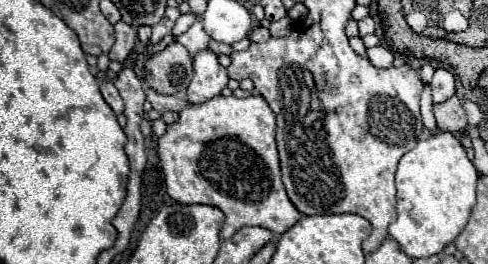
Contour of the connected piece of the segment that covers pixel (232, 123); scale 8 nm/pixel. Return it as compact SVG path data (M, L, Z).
M217 96L203 104L189 104L179 116L179 122L167 126L167 132L159 138L159 158L165 174L165 186L173 200L181 204L211 204L221 208L227 218L225 228L221 230L223 240L231 238L245 226L261 226L281 236L303 216L287 198L281 182L275 146L275 114L261 96Z

